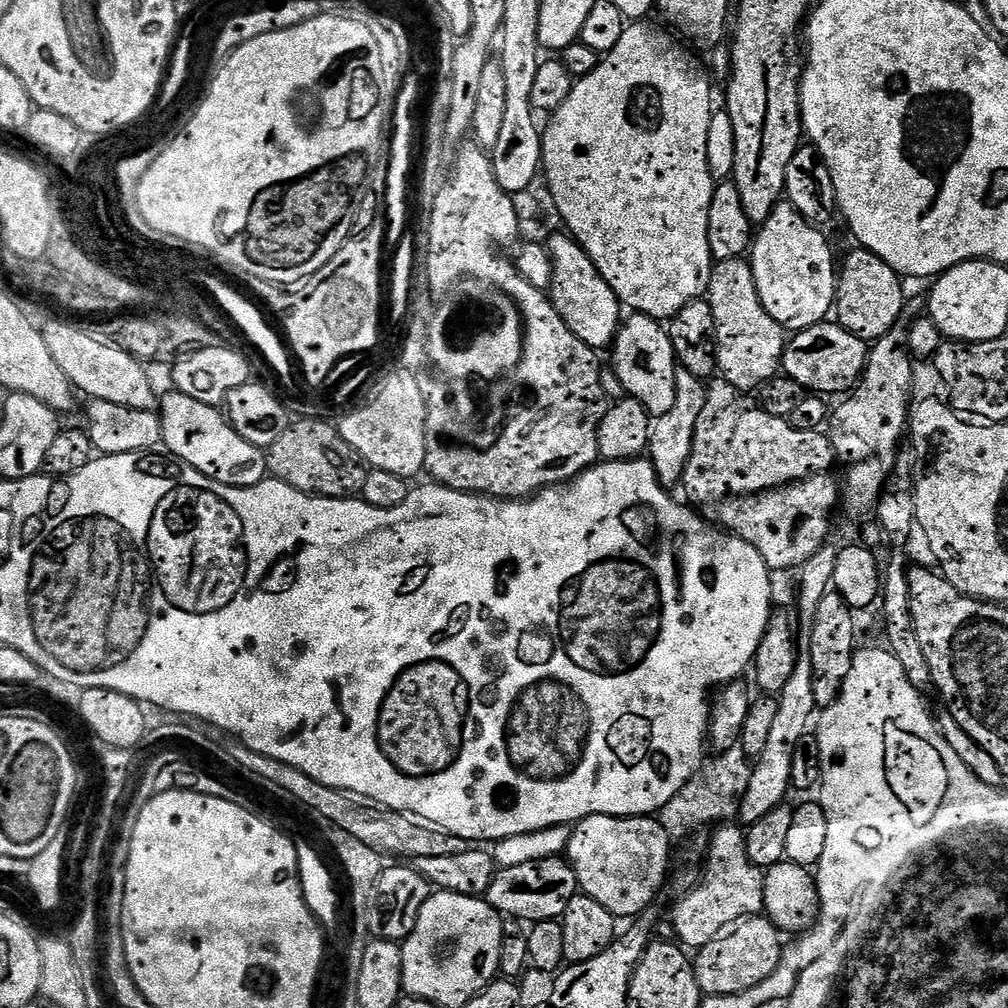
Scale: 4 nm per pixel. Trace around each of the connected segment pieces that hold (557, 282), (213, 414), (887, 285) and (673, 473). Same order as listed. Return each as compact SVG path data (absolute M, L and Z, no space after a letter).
M571 235L552 236L546 240L548 253L552 256L552 264L556 268L556 277L552 280L550 295L554 310L562 314L562 322L570 326L570 331L586 346L597 350L611 349L620 333L622 323L622 305L620 299L610 290L606 278L598 274L598 266L590 262L586 250L572 239Z
M175 390L169 393L159 401L158 415L164 431L162 444L171 455L226 486L249 488L264 481L268 476L265 449L243 440L220 408L211 408Z
M859 246L853 249L853 252L842 260L842 267L838 272L834 316L850 334L862 338L865 342L875 342L901 323L905 281L885 260L878 258L878 254Z
M677 367L674 407L651 421L646 449L660 483L665 486L679 485L684 479L686 462L690 462L690 450L694 446L694 426L698 426L702 406L706 406L707 393L705 381L701 377L690 374L690 370Z

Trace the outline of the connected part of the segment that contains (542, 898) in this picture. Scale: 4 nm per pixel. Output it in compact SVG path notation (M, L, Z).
M563 855L554 858L538 858L538 862L526 862L522 866L500 868L495 873L486 893L486 899L497 912L505 917L521 922L535 922L537 920L560 920L566 906L578 895L576 875L571 864Z

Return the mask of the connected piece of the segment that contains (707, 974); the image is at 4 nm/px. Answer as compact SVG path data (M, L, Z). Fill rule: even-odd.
M749 916L747 920L739 921L731 930L715 936L706 947L695 953L696 981L701 993L705 997L733 996L758 986L778 970L785 947L785 937L767 916Z

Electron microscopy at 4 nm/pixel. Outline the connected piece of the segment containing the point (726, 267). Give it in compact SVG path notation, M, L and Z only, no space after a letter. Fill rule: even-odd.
M744 258L719 261L713 267L706 299L710 310L714 310L716 367L719 375L740 392L755 393L767 380L774 378L781 371L784 362L786 329L778 322L774 322L774 318L770 318L770 314L766 314L766 306L762 306L762 298L758 298L758 286L754 282L754 270L751 263Z

